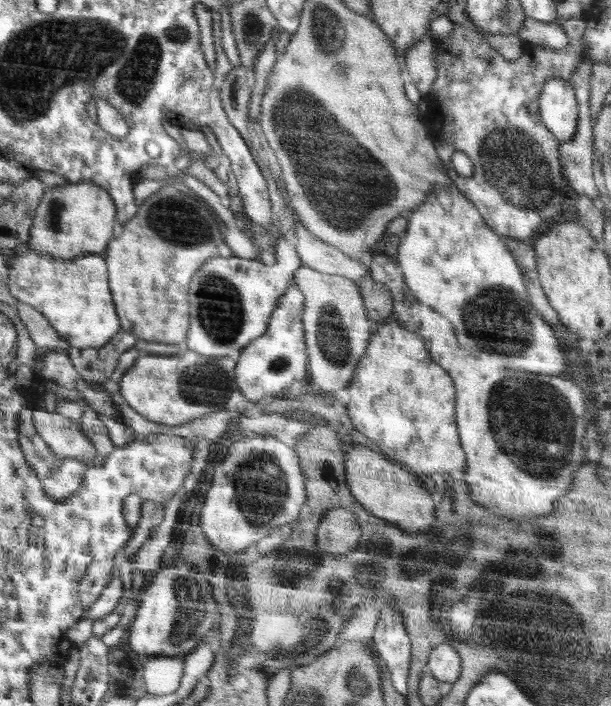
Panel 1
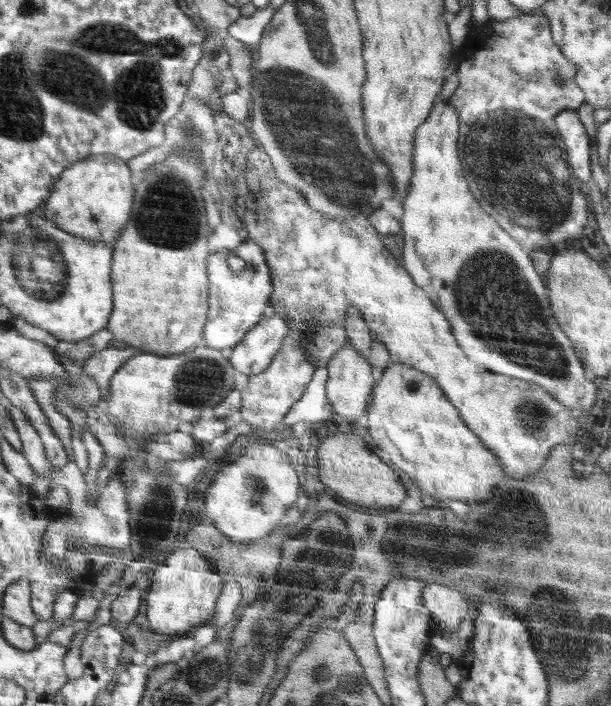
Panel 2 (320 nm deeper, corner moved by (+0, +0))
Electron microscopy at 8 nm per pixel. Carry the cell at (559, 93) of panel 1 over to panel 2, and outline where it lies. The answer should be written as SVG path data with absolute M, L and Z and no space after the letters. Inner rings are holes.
M565 108L555 118L562 142L566 147L567 162L578 182L591 182L589 148L591 140L580 122L576 109Z

